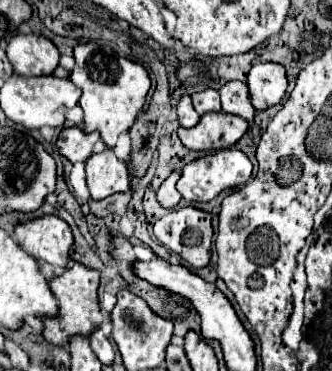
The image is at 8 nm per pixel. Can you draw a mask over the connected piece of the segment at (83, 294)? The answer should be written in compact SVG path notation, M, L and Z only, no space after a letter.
M73 263L71 269L65 269L63 275L53 277L51 281L51 291L59 301L59 313L57 317L43 317L45 331L43 337L59 347L67 347L69 339L75 335L81 335L89 339L89 335L101 327L103 315L99 311L99 301L97 301L97 287L99 287L99 271L89 269L81 263Z

